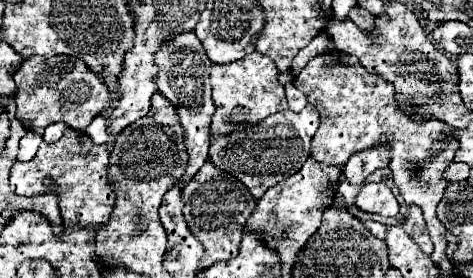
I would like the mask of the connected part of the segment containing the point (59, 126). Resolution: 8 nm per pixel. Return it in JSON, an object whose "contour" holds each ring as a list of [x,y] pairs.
{"contour":[[[58,121],[58,123],[48,125],[42,137],[44,137],[44,141],[46,141],[46,143],[56,143],[56,141],[64,135],[64,131],[68,131],[68,129],[70,129],[70,127],[68,127],[68,125],[64,125],[64,121]]]}

